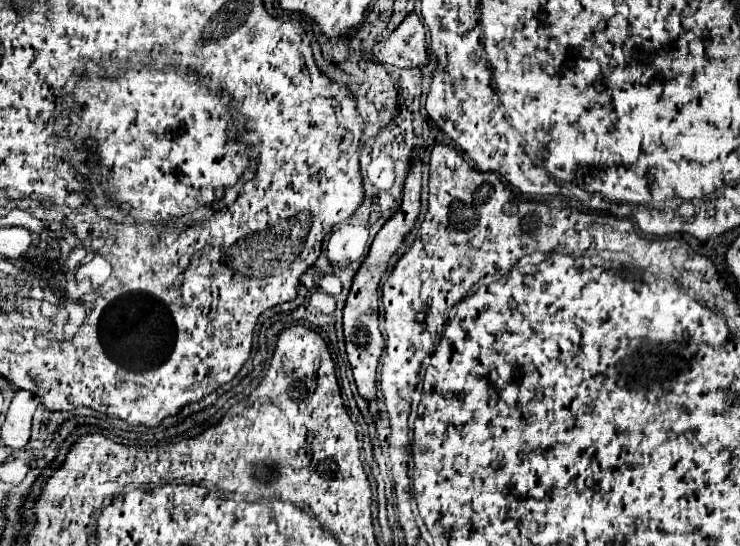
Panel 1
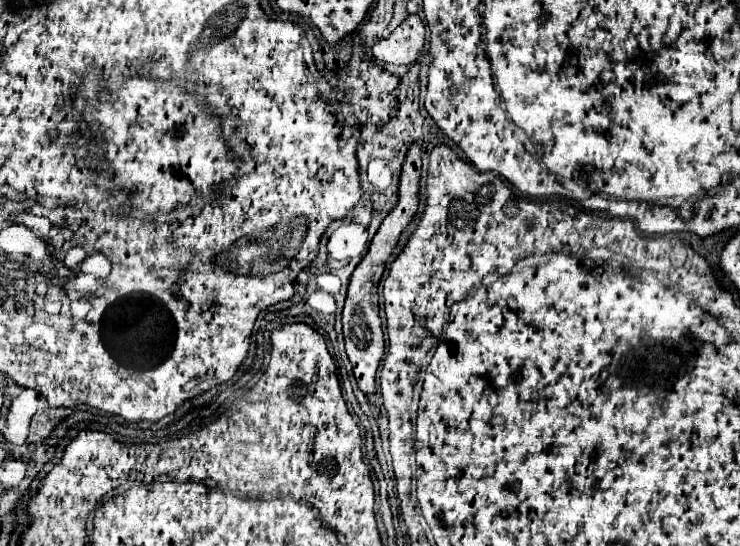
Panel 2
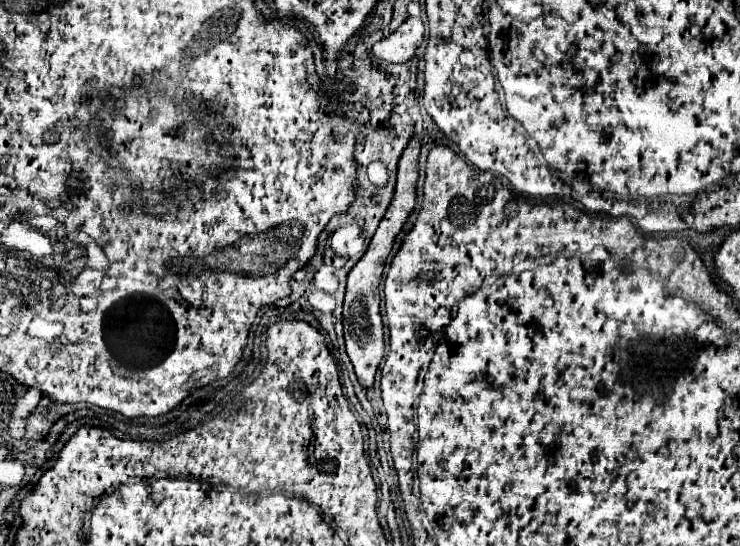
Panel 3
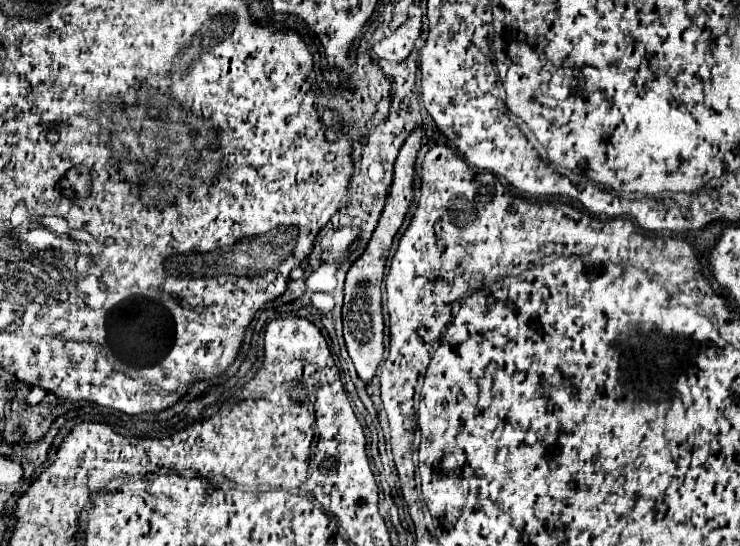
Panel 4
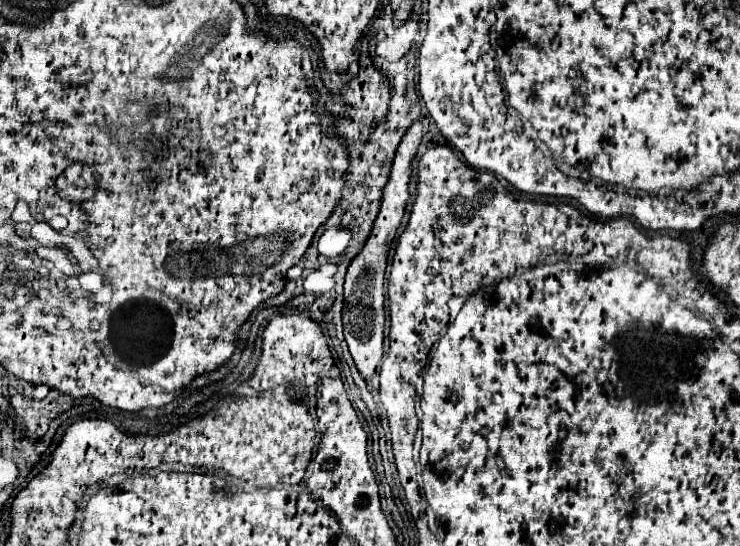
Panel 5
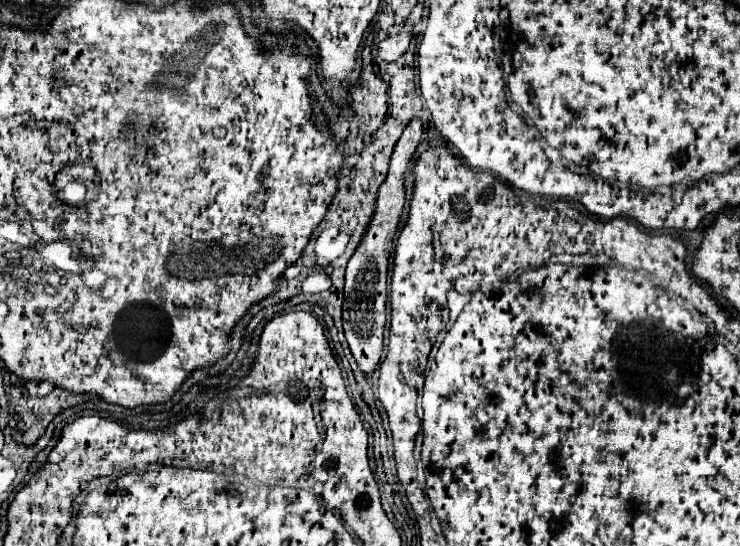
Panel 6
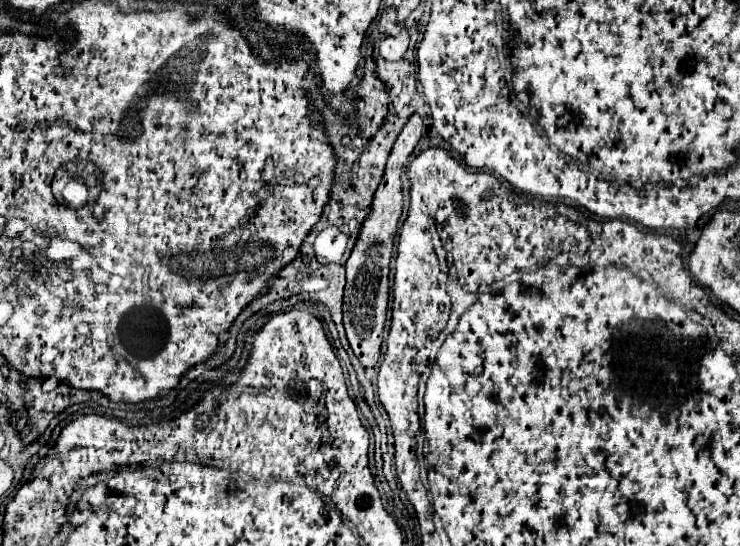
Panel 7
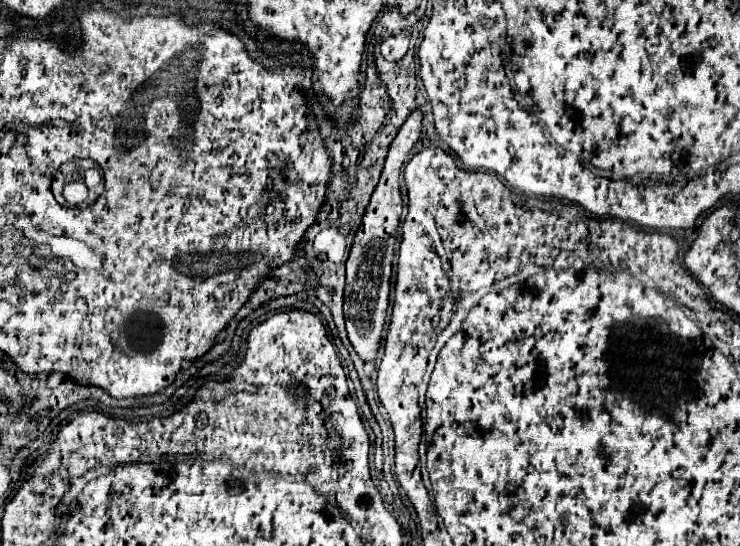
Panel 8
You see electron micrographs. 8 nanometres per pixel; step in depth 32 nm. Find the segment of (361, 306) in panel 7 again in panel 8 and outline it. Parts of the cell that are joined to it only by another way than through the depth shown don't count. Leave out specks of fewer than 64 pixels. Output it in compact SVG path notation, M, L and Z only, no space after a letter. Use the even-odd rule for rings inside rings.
M416 110L408 116L404 126L400 128L398 136L394 138L382 178L372 194L372 200L366 208L364 220L356 232L354 246L350 250L350 258L346 262L346 290L344 290L344 320L348 340L352 342L356 354L362 362L374 362L378 356L382 328L386 322L386 308L388 308L388 294L390 294L390 274L392 274L392 256L394 244L402 214L402 194L400 194L400 170L408 160L414 144L418 142L422 132L422 114Z

